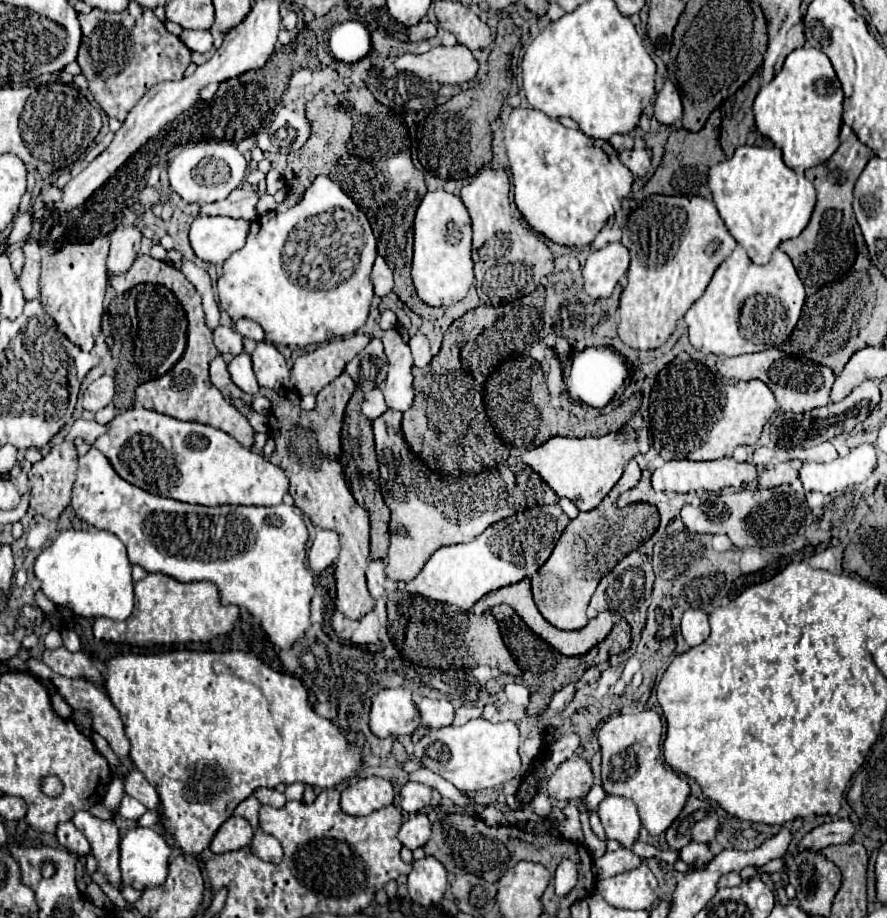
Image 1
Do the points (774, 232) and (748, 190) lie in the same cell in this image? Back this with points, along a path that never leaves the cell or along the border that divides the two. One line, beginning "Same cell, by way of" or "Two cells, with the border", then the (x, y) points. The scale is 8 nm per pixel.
Same cell, by way of (771, 206)

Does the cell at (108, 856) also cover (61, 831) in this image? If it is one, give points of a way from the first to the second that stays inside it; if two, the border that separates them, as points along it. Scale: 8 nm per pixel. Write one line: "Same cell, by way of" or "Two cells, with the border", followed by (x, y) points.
Two cells, with the border (71, 821), (88, 839), (91, 848), (90, 854)

